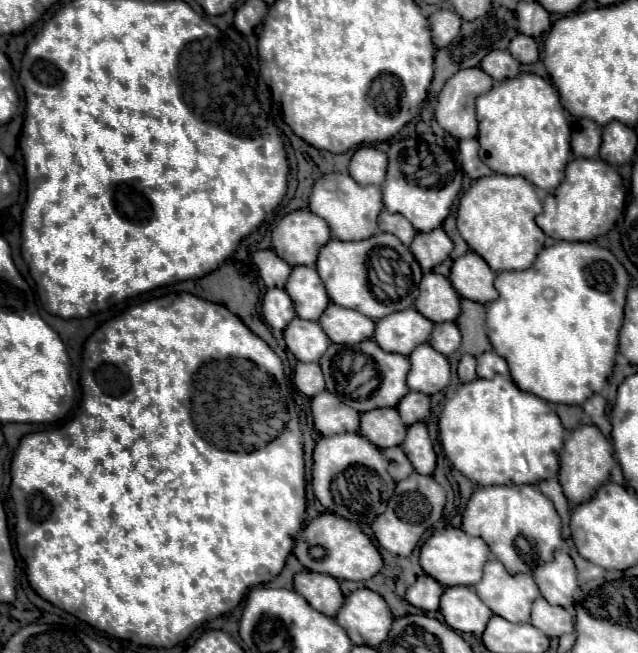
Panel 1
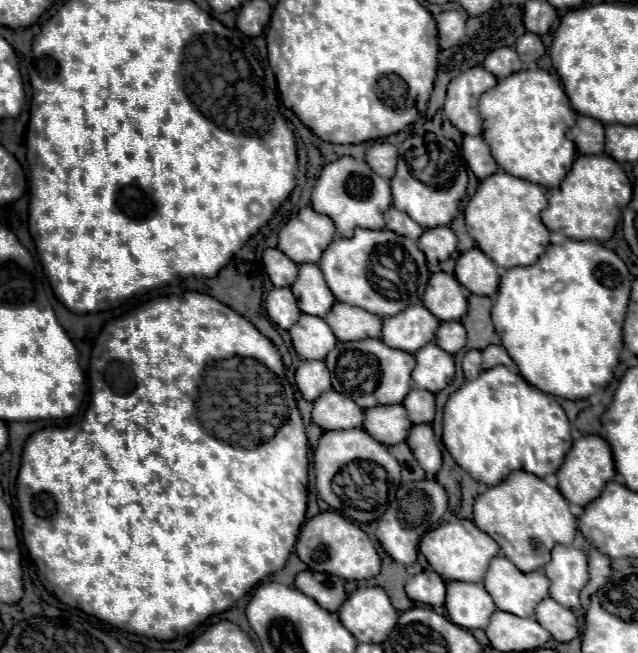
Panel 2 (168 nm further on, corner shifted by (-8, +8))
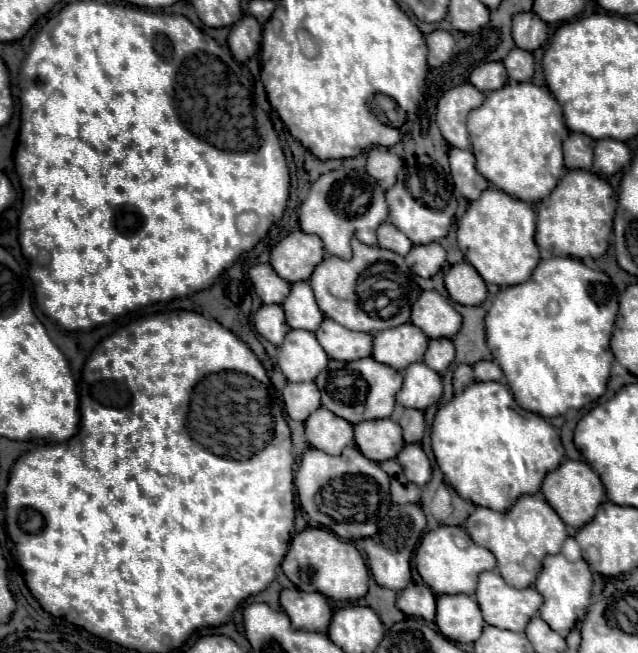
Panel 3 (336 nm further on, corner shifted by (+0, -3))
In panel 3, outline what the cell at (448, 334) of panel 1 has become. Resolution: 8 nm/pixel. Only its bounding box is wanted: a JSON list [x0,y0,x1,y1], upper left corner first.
[424,339,454,373]

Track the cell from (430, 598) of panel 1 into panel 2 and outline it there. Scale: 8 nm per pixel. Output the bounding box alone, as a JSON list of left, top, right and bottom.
[406,570,446,610]

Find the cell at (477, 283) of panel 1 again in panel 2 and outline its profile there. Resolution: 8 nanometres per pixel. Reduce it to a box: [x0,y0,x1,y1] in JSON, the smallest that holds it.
[454,248,498,298]

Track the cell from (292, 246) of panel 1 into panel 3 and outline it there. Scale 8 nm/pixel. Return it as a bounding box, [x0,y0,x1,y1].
[270,231,324,283]

